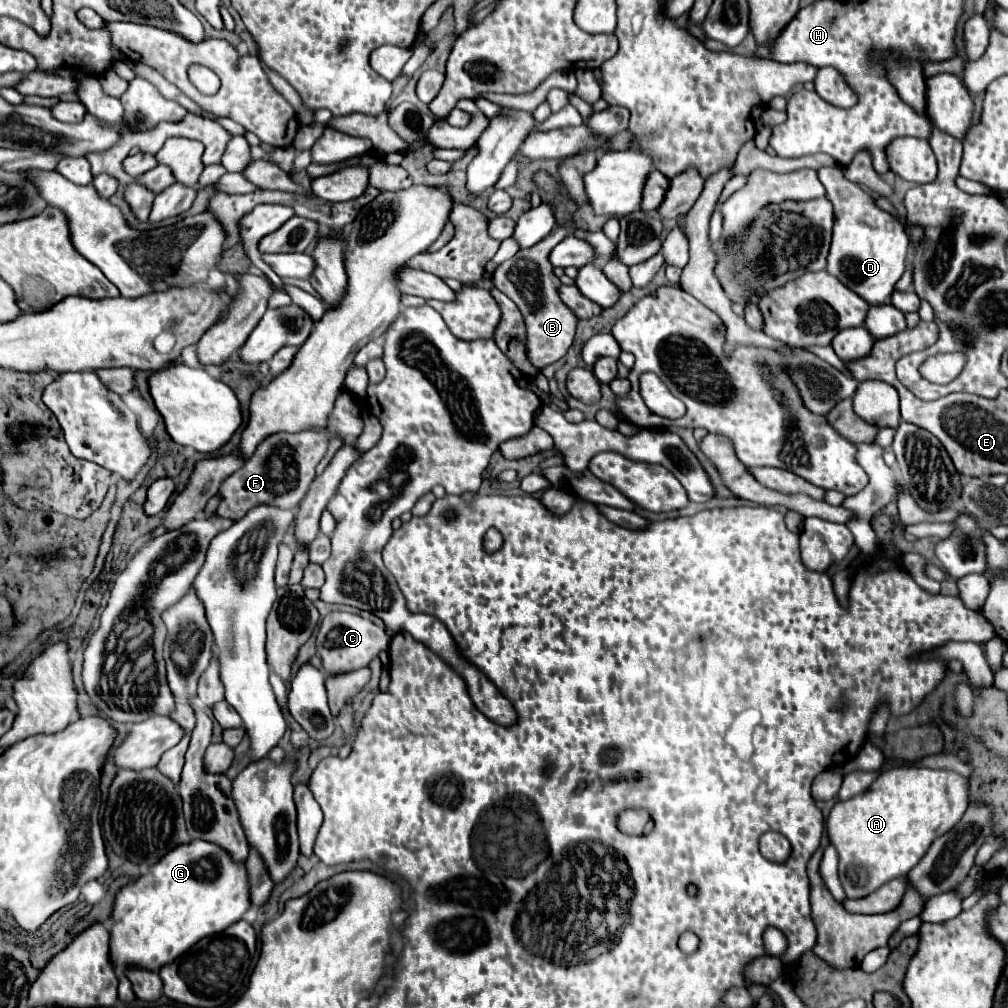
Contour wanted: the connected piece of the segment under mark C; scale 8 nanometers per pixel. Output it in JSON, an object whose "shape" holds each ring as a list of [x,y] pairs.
{"shape":[[[331,612],[323,618],[319,632],[317,632],[317,646],[321,654],[321,664],[327,674],[341,674],[365,668],[379,652],[389,648],[391,638],[385,634],[383,628],[375,626],[371,620],[349,612]]]}

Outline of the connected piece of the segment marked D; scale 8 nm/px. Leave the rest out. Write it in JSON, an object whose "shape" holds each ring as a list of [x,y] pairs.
{"shape":[[[839,166],[819,168],[817,176],[835,208],[833,242],[827,258],[827,272],[837,276],[847,288],[857,292],[869,304],[887,302],[897,280],[905,272],[909,236],[903,224],[889,212],[875,206],[873,196],[861,190],[855,182],[849,182]]]}

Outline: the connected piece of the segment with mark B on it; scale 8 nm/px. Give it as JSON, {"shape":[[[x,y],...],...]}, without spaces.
{"shape":[[[559,226],[549,236],[545,236],[537,246],[519,250],[517,256],[507,260],[493,272],[495,288],[499,288],[503,294],[507,294],[523,314],[525,328],[527,328],[525,354],[527,354],[529,362],[541,370],[567,354],[569,346],[573,344],[575,328],[579,322],[579,318],[573,312],[569,312],[569,308],[565,308],[565,304],[561,304],[561,298],[559,298],[561,280],[553,274],[553,266],[549,262],[551,250],[561,240],[565,240],[569,234],[571,234],[571,226]]]}

